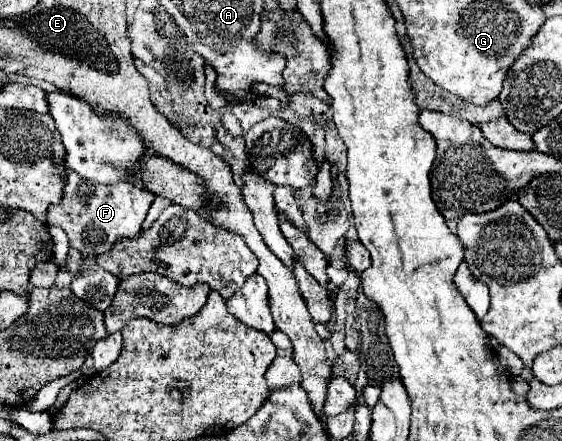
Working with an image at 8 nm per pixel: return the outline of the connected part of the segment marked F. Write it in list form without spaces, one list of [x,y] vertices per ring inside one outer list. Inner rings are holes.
[[[69,173],[63,199],[49,207],[47,223],[59,225],[67,237],[69,245],[75,247],[85,257],[97,257],[117,239],[131,239],[141,235],[141,223],[145,221],[147,209],[151,207],[155,195],[147,189],[139,189],[131,183],[113,183],[113,185],[97,185],[97,183],[85,183],[79,175]]]

